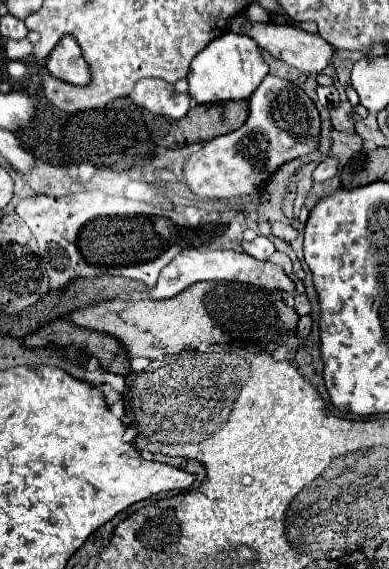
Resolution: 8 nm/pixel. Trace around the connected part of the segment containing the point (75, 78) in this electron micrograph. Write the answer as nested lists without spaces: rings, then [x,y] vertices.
[[[64,36],[52,50],[46,62],[52,76],[70,84],[88,84],[88,64],[82,58],[80,46],[72,36]]]

